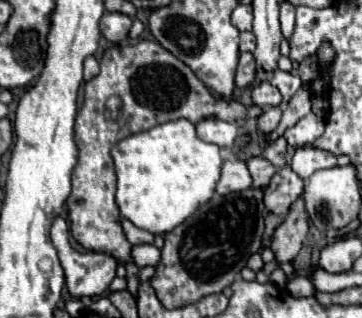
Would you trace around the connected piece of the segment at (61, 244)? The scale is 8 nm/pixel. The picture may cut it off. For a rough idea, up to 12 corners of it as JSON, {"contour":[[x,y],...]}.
{"contour":[[61,216],[51,226],[67,290],[73,298],[99,296],[115,278],[107,252],[69,248]]}

